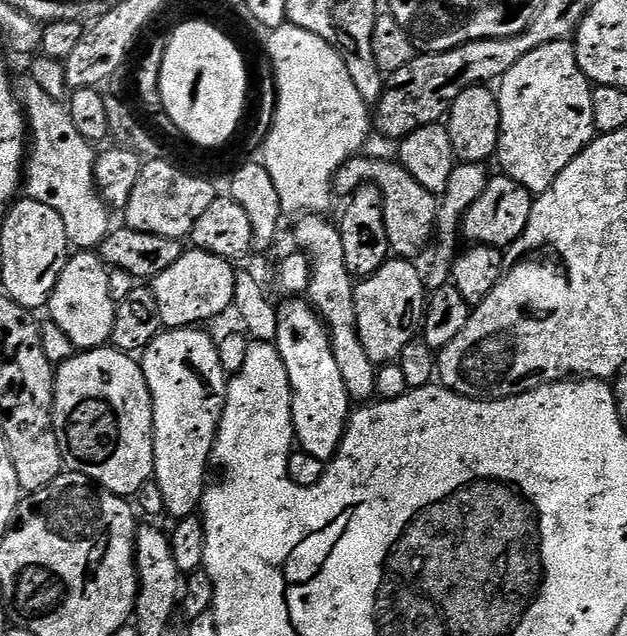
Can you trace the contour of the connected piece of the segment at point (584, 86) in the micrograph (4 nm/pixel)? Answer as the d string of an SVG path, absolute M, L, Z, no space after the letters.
M569 40L547 42L547 46L539 46L535 50L531 50L531 54L519 58L519 62L515 62L515 66L511 66L511 70L507 70L507 74L501 77L499 87L496 89L499 102L499 142L495 160L496 163L501 163L500 171L504 175L510 176L515 182L519 182L528 192L540 194L550 188L555 182L555 178L559 178L559 174L563 174L563 170L567 170L569 163L595 139L595 113L591 110L593 90L594 85L583 74L577 61L577 49Z

